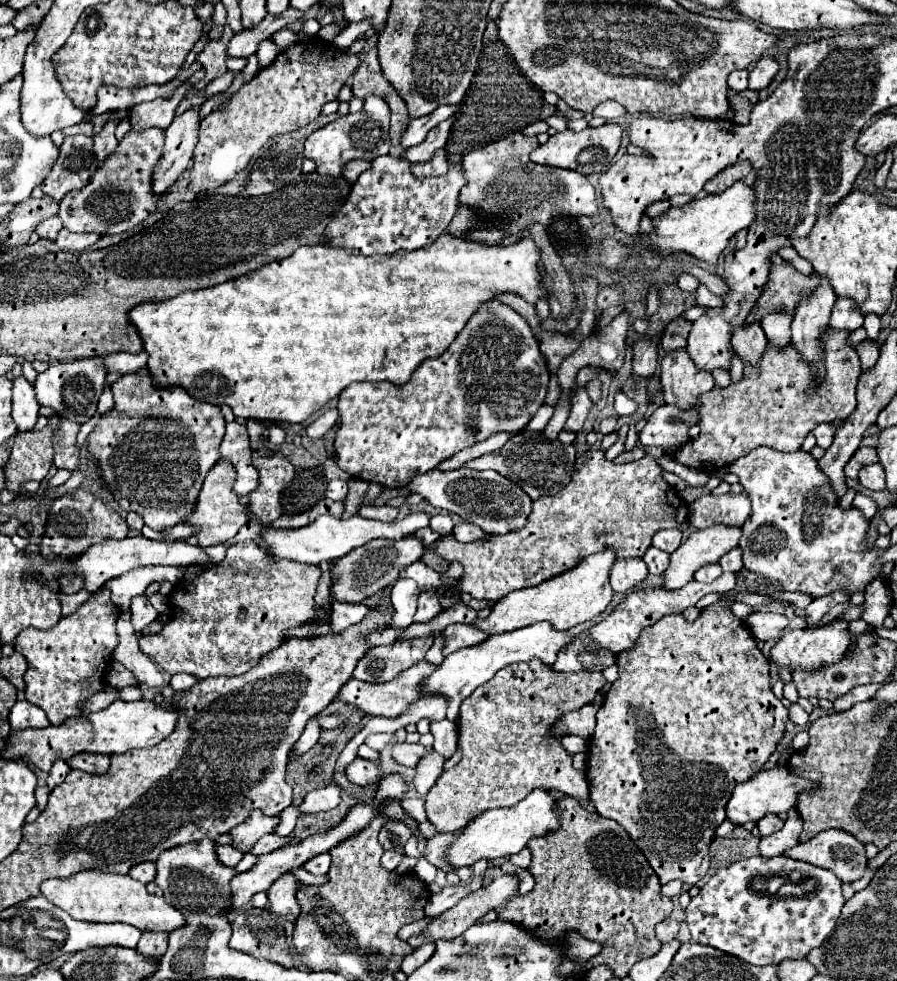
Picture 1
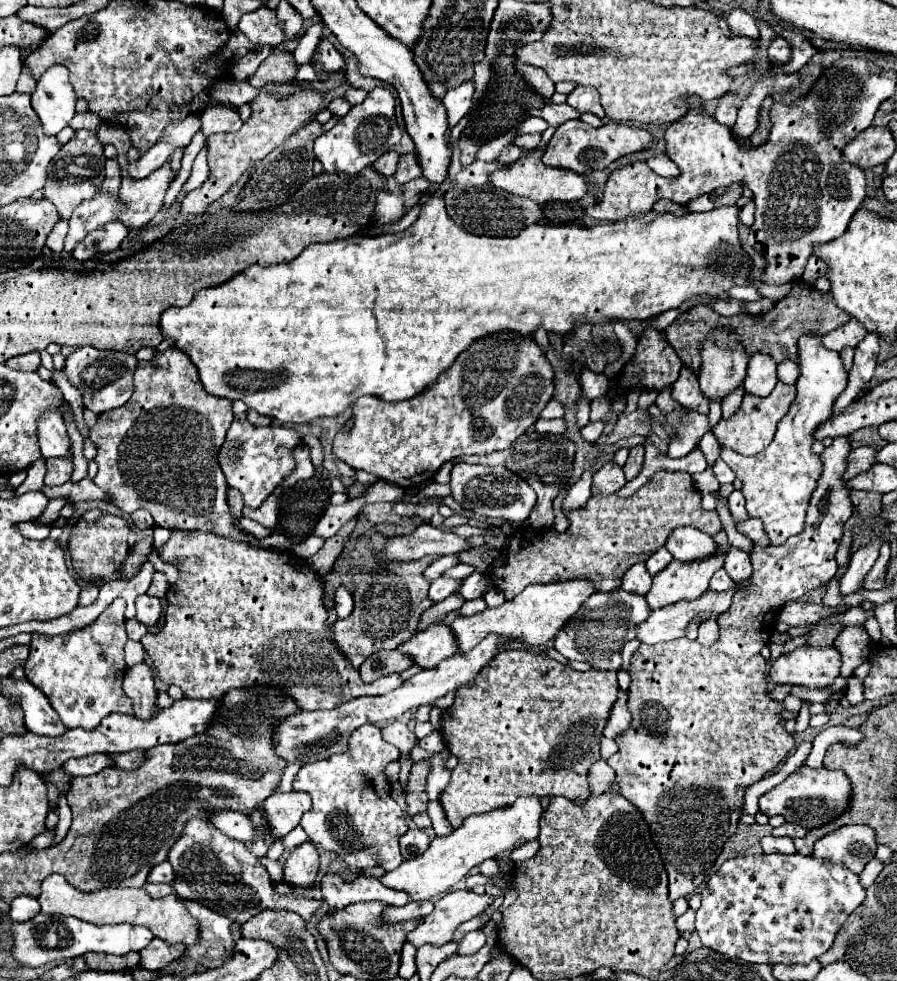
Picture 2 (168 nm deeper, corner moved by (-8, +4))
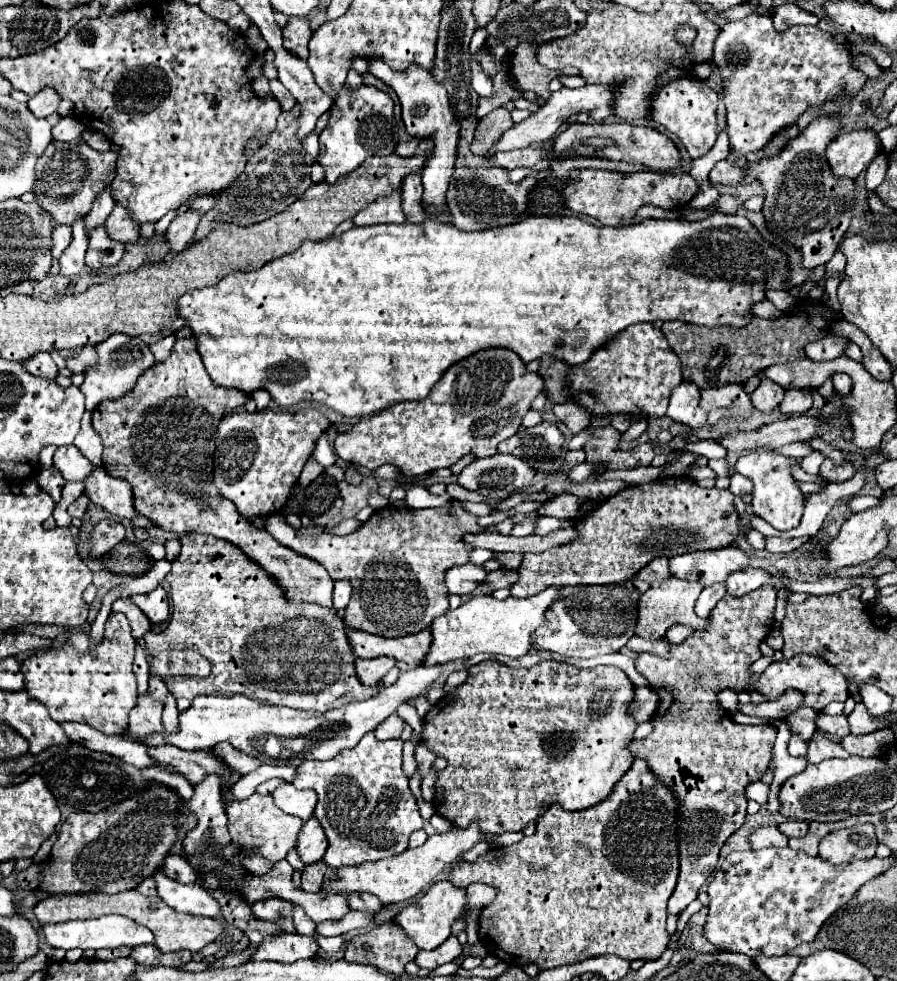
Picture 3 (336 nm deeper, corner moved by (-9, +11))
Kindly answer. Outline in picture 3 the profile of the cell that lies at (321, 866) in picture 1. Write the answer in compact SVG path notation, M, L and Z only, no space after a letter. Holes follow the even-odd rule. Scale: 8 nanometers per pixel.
M350 892L346 894L346 898L352 910L362 910L366 914L374 914L380 910L380 900L370 892Z

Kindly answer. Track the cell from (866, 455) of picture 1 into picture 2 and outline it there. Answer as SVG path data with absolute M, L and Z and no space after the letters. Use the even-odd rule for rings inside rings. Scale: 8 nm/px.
M859 447L859 449L853 449L847 455L847 469L843 473L843 479L849 481L855 475L865 473L875 463L875 453L877 453L875 447Z

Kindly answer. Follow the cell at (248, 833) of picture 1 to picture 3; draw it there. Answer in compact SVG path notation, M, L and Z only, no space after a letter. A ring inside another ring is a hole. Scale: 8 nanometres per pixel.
M282 784L272 794L274 804L284 810L286 814L298 816L304 822L312 816L316 806L316 792L314 790L296 790L292 784Z

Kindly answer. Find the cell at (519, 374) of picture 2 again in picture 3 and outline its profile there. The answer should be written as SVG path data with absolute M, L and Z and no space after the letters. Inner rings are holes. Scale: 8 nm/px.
M486 348L450 366L440 382L430 390L424 400L396 402L372 416L360 418L350 432L338 434L334 440L334 452L344 462L352 462L374 470L382 464L394 464L406 476L420 476L436 468L450 468L458 458L474 452L476 458L496 454L496 446L514 436L522 424L522 418L530 410L532 400L544 390L544 380L536 372L528 372L522 358L510 348Z

